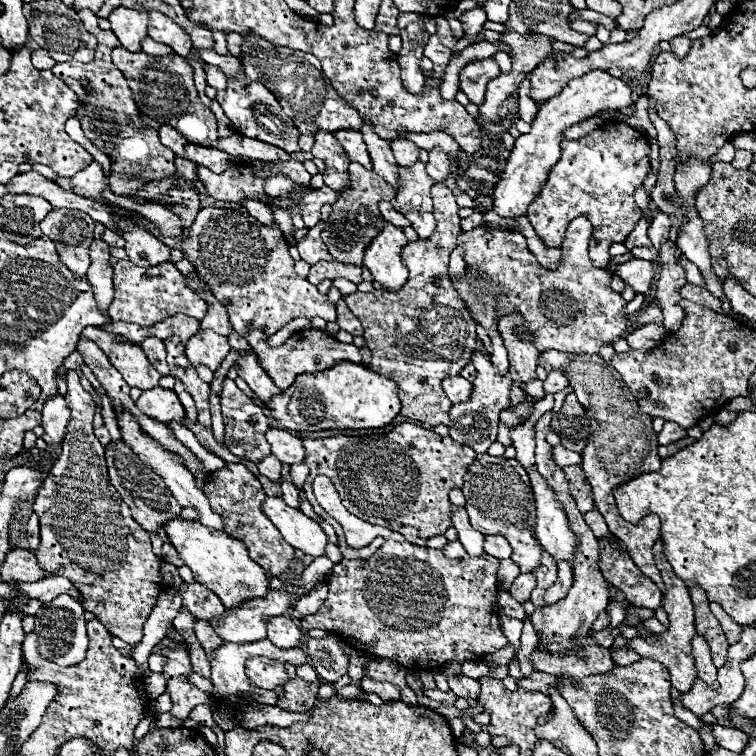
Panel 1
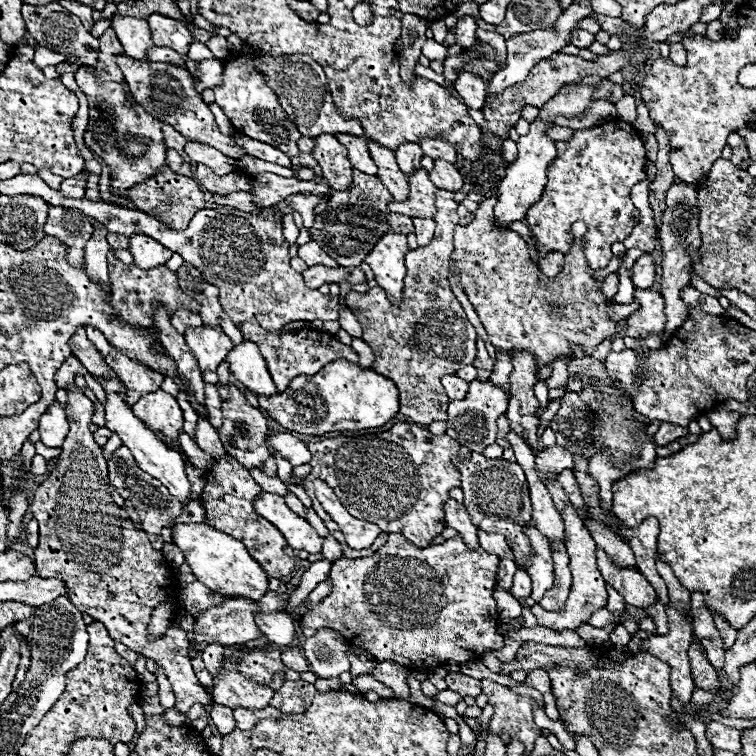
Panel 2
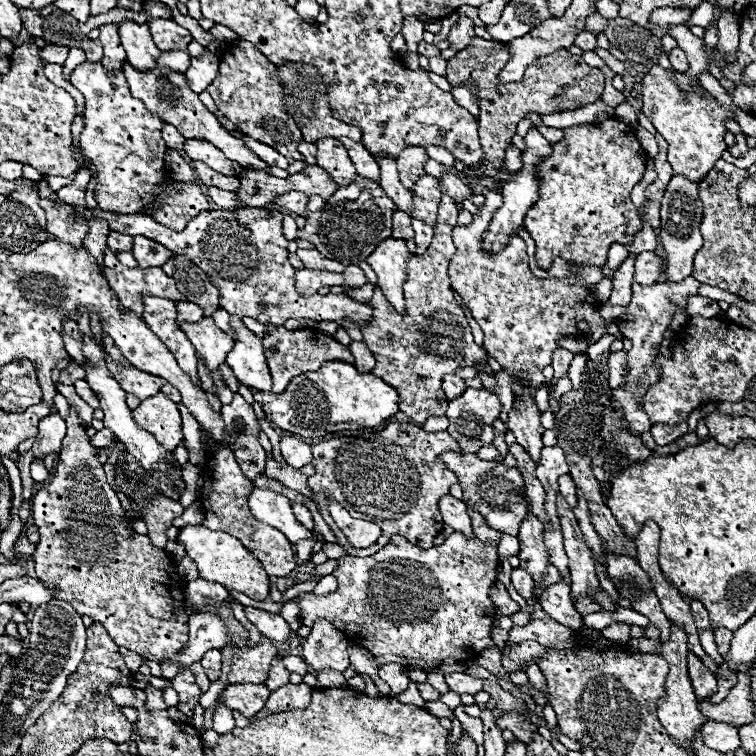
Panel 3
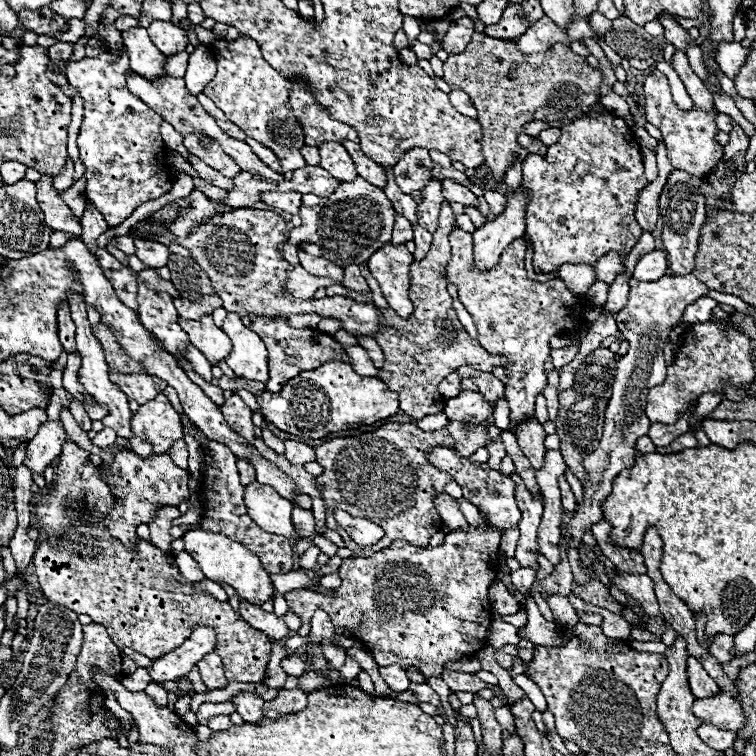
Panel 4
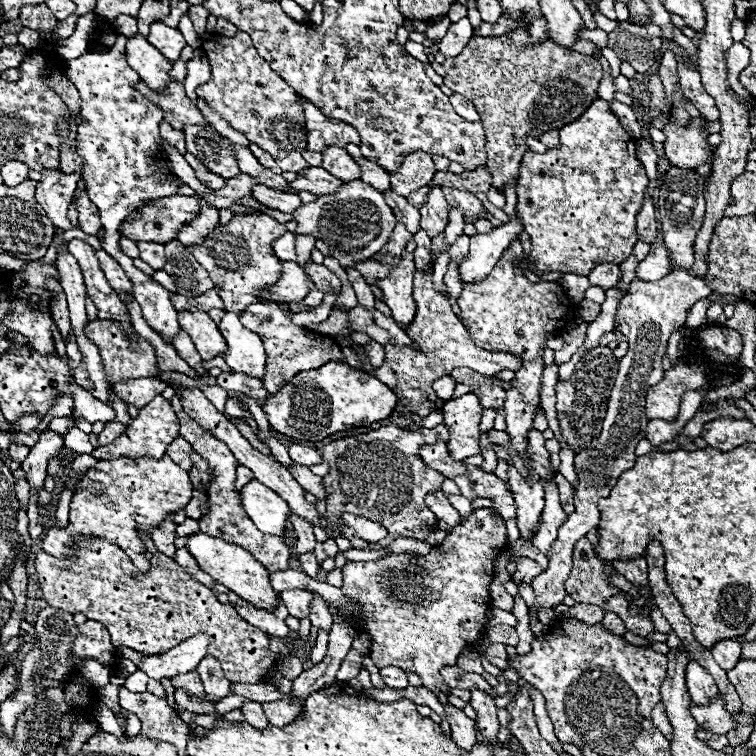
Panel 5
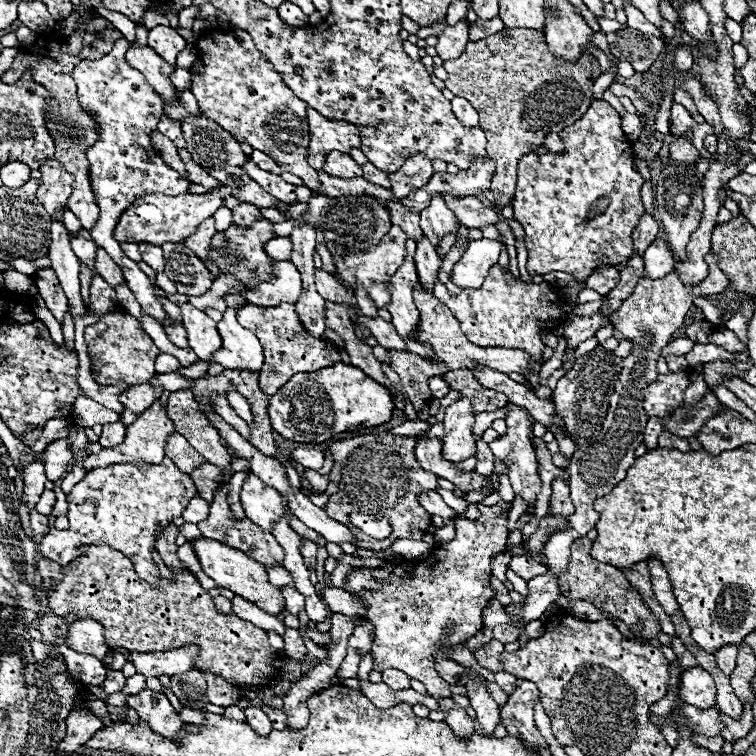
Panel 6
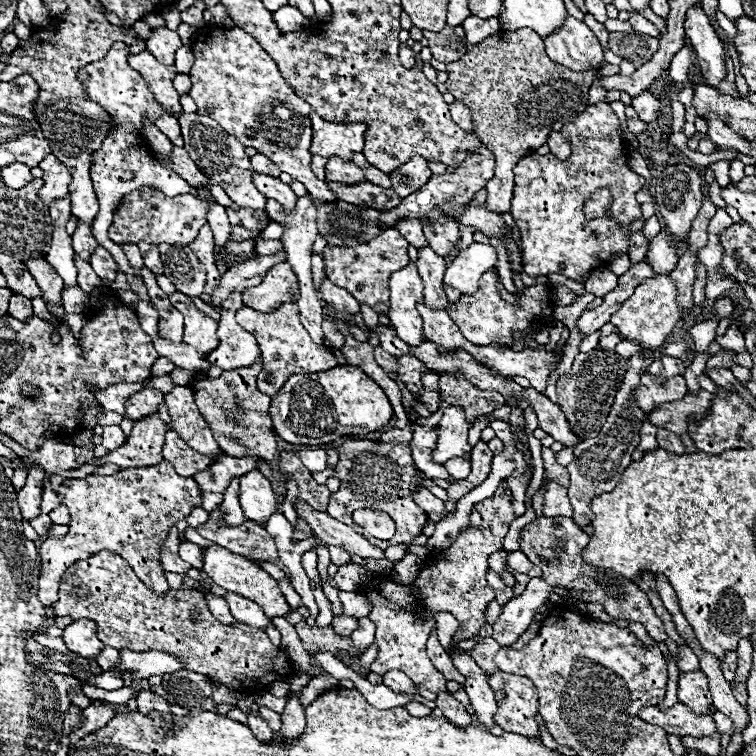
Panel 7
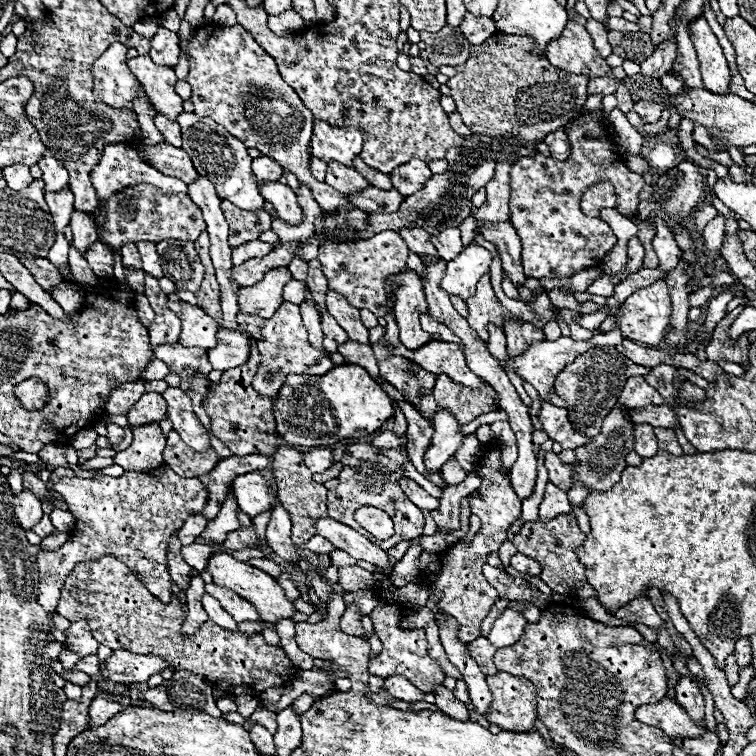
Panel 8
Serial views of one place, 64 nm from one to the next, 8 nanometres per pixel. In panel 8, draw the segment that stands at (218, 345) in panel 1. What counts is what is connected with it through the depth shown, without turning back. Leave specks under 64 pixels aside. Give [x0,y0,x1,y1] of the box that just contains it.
[168,302,218,348]

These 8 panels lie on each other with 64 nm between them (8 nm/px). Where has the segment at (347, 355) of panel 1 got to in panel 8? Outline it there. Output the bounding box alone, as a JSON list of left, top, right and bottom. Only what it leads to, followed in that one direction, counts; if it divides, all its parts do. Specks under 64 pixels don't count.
[236,302,334,398]

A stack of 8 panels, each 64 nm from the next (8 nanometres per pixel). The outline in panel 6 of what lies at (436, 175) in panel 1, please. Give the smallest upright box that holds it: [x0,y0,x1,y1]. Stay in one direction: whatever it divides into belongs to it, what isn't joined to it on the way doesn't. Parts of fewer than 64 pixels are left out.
[444,194,498,228]

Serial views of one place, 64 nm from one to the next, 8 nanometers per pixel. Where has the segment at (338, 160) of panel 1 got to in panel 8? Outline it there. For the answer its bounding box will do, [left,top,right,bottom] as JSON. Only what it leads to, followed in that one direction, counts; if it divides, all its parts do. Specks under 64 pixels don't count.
[326,162,368,194]

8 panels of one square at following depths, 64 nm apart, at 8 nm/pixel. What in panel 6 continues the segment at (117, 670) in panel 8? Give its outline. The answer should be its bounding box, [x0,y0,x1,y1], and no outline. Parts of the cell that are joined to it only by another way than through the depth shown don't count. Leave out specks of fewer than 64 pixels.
[128,644,200,678]

